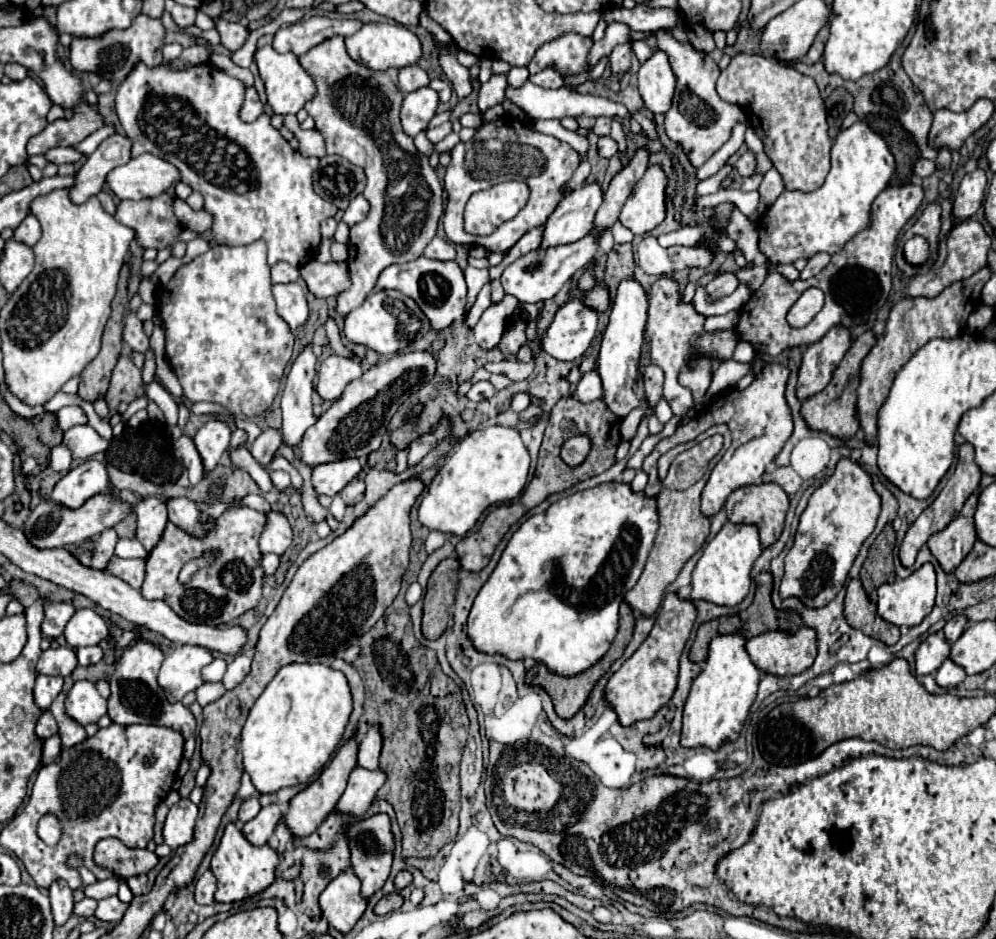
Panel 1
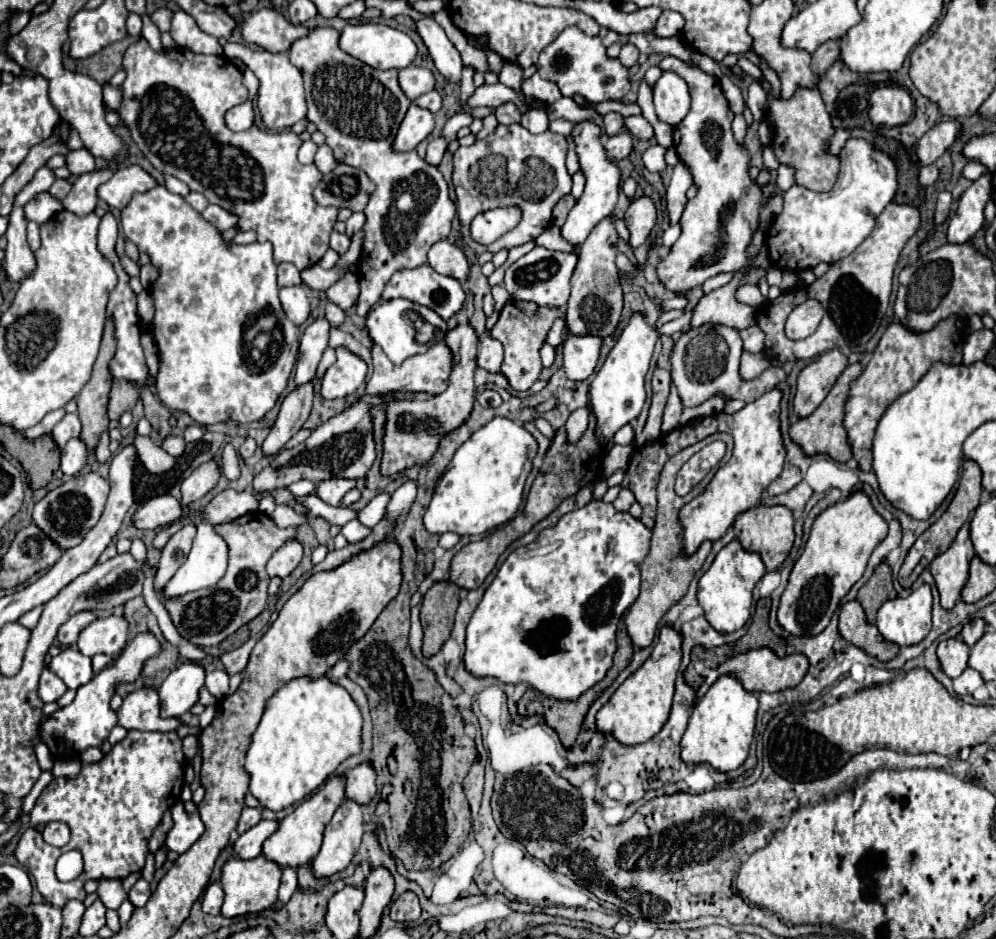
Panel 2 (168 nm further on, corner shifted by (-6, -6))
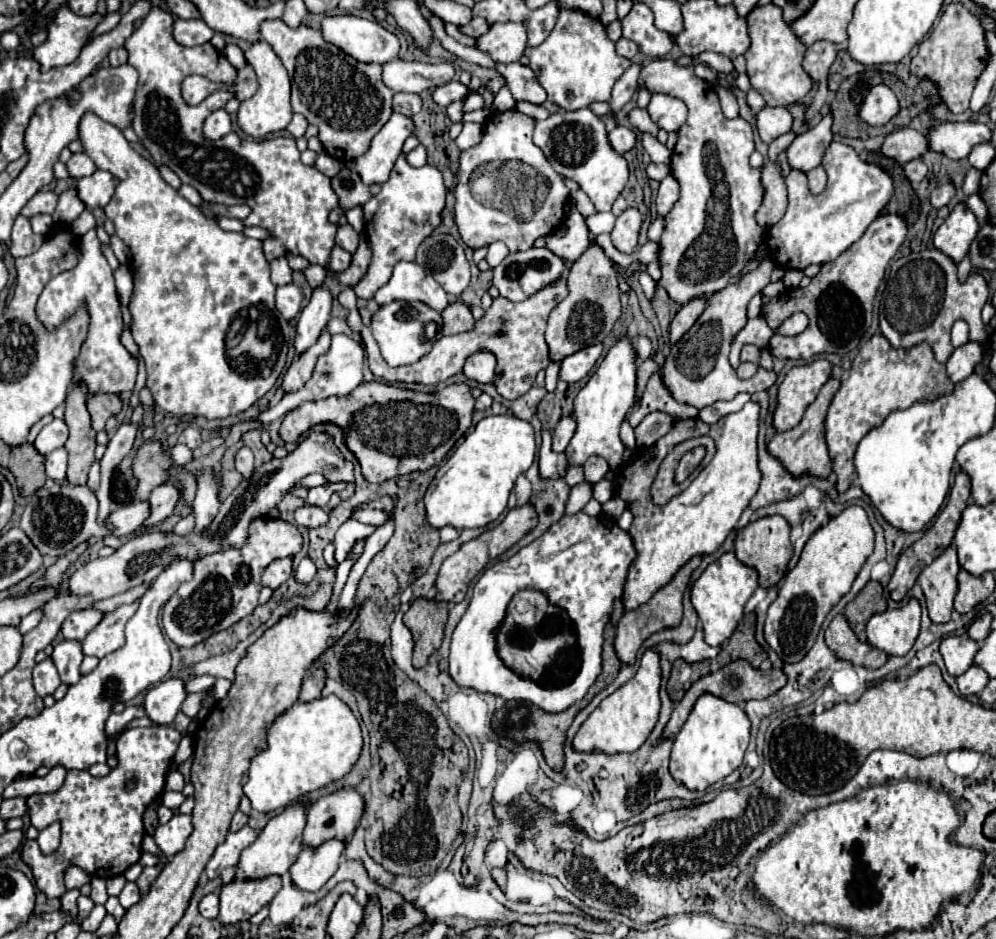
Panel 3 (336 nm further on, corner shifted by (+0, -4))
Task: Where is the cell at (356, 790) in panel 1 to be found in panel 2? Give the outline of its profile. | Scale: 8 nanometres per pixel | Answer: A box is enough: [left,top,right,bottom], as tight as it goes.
[310,801,366,879]

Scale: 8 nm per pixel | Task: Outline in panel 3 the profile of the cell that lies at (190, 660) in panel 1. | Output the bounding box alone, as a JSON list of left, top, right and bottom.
[144,677,186,725]

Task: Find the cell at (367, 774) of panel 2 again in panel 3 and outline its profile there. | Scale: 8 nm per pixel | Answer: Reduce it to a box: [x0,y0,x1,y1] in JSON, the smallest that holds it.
[304,789,364,847]

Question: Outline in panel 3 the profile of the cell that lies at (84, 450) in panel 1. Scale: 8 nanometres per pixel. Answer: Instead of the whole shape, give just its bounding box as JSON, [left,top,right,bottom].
[46,447,68,481]

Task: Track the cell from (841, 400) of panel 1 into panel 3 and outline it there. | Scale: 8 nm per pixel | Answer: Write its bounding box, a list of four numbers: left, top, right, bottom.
[768,379,840,477]

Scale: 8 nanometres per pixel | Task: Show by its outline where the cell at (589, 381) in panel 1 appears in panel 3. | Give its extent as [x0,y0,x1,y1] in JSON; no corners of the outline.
[552,417,576,451]

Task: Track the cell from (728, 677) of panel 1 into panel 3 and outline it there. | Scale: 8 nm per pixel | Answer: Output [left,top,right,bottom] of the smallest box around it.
[670,693,750,791]

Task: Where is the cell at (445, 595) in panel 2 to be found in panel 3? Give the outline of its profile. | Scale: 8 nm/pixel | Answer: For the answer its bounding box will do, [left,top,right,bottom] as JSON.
[404,599,448,667]

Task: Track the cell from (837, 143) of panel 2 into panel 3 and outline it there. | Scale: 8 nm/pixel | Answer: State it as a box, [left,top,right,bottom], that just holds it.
[786,115,834,171]

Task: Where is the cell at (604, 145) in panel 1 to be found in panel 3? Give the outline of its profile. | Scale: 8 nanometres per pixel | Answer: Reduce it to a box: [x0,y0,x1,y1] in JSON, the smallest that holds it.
[608,127,636,155]

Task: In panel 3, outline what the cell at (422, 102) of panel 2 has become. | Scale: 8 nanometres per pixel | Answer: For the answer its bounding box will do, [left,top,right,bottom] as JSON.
[392,93,422,117]

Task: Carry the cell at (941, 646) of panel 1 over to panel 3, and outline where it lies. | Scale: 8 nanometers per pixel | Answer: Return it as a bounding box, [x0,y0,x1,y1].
[940,635,980,675]

